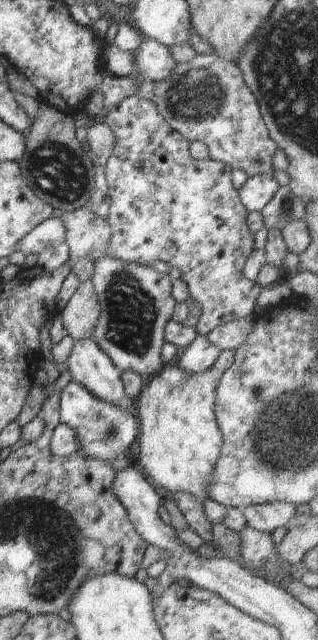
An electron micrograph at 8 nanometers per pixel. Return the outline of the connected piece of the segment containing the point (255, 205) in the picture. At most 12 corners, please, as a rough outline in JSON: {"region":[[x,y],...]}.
{"region":[[273,175],[249,177],[238,191],[248,212],[261,212],[279,187]]}

